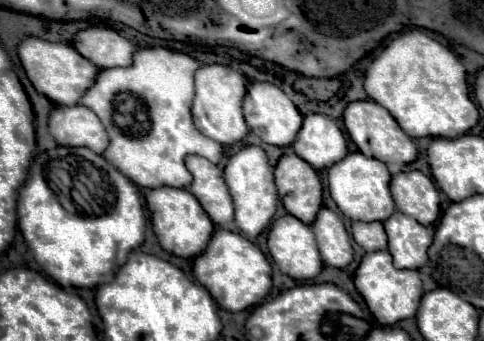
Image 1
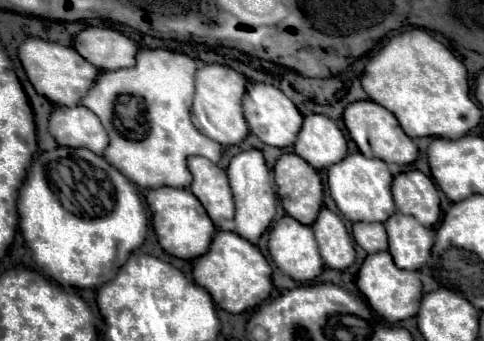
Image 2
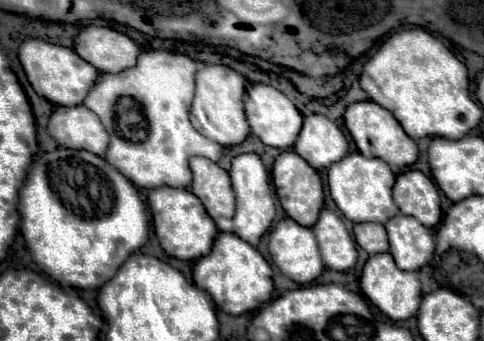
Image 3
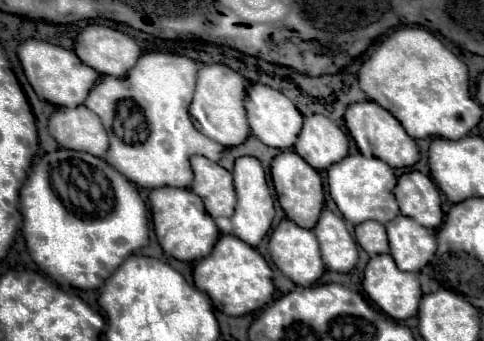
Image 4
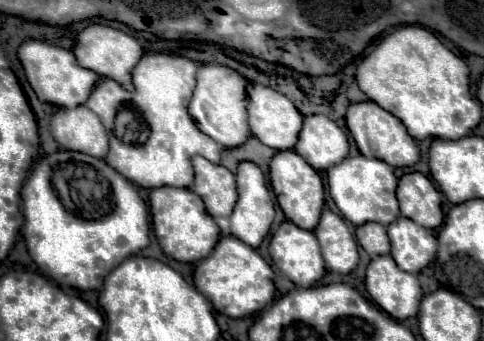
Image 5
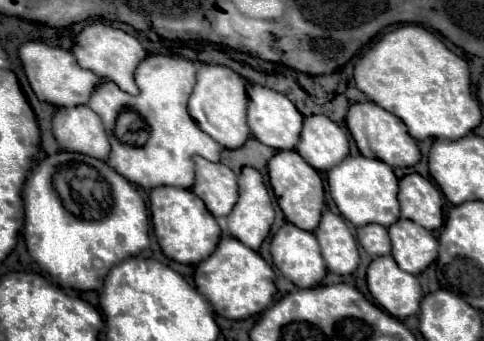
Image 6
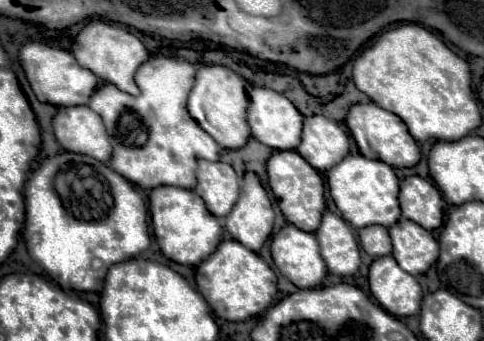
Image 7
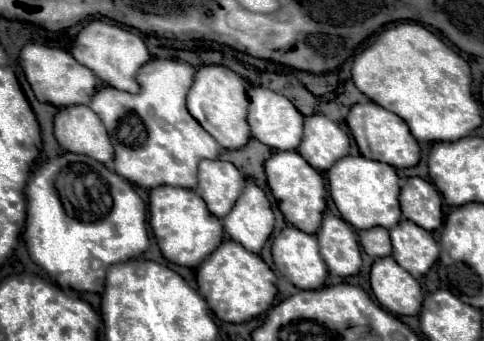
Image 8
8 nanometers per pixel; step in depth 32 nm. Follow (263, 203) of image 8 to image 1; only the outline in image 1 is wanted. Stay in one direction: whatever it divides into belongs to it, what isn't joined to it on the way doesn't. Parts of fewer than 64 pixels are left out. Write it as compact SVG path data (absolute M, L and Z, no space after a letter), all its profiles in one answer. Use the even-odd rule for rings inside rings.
M258 146L242 148L230 158L228 166L224 168L224 178L228 180L228 188L234 198L234 208L236 208L234 222L238 226L238 232L250 240L256 240L258 234L270 224L278 202L274 174L272 174L272 166L268 164L266 152Z

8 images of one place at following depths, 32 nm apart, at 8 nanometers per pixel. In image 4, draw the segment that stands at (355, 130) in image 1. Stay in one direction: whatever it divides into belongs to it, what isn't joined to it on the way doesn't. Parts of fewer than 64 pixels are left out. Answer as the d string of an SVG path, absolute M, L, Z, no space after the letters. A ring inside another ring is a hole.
M358 102L358 104L350 104L346 114L346 128L350 130L352 138L356 140L358 150L368 156L368 158L380 158L386 164L390 164L392 168L404 168L404 166L414 166L418 162L418 146L416 142L406 134L404 126L384 108L380 108L376 102Z

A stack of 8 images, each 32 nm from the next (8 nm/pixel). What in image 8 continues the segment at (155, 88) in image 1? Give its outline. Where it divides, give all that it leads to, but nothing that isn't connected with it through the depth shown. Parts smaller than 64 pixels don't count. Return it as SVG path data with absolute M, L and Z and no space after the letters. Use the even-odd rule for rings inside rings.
M152 58L144 68L140 70L140 92L120 92L116 88L100 88L96 96L92 96L90 108L100 116L104 122L114 150L116 158L112 164L112 170L120 176L124 176L128 182L140 186L140 188L156 188L156 186L182 186L182 188L196 188L196 172L198 162L204 158L218 158L220 146L204 128L200 128L200 122L192 118L192 114L186 108L186 94L192 86L194 68L190 64L184 64L180 60L166 60L166 58ZM128 114L140 116L144 128L146 128L146 140L144 146L124 146L116 140L118 124Z

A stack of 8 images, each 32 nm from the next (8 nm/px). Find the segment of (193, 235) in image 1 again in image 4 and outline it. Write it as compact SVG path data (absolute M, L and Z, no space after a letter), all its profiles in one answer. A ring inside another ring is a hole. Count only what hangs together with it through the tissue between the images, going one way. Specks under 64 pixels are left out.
M162 186L162 188L154 188L148 194L148 202L150 202L150 210L152 210L152 222L154 222L154 232L158 236L158 242L162 240L162 250L182 262L194 262L200 260L204 256L208 256L208 252L212 252L220 230L216 226L216 222L212 220L212 216L208 216L208 212L204 210L202 200L188 188L170 188L170 186Z

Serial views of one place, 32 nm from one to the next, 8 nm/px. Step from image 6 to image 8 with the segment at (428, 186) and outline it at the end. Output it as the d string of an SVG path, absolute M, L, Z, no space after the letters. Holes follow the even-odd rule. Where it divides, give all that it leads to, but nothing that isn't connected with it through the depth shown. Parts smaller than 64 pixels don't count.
M408 178L404 182L402 192L400 192L400 208L402 208L402 216L406 220L420 224L420 228L424 228L424 230L436 230L442 224L442 196L430 182L426 182L422 178Z

